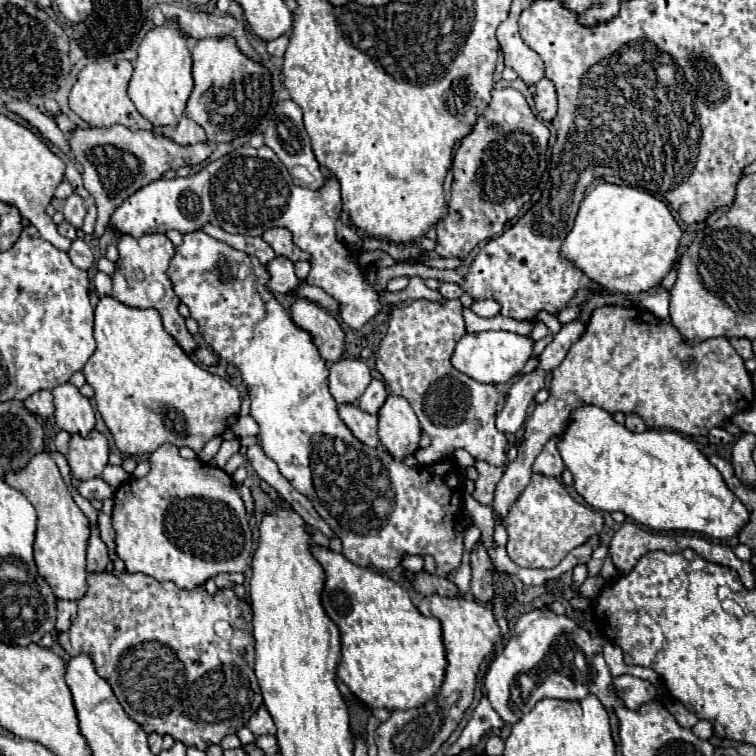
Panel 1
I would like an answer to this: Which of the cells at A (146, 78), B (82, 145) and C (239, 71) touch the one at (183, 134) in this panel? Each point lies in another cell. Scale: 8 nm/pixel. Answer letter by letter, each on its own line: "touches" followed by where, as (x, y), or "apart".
A: touches (171, 126)
B: touches (179, 143)
C: touches (199, 125)

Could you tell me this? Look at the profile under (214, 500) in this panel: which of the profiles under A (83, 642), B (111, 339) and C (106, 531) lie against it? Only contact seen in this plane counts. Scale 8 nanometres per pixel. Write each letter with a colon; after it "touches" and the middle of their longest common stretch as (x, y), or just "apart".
A: touches (164, 580)
B: touches (161, 445)
C: touches (114, 536)

